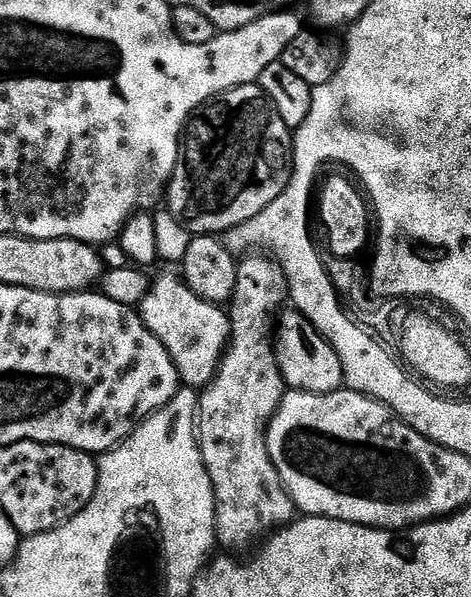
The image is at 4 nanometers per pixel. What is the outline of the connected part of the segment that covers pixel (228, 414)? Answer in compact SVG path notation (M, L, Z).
M254 252L251 258L238 262L236 288L228 303L230 315L230 341L226 343L226 351L218 364L214 377L206 383L198 400L196 425L198 428L198 444L202 448L202 459L208 468L208 476L214 489L216 504L216 538L226 546L246 546L253 538L261 539L262 532L281 528L296 518L296 507L290 498L268 498L272 488L280 490L280 472L276 472L276 464L272 464L272 456L266 443L266 429L282 397L288 387L278 367L278 357L274 354L272 341L272 324L270 317L279 309L278 282L280 286L280 270L273 261L270 262L265 253Z

